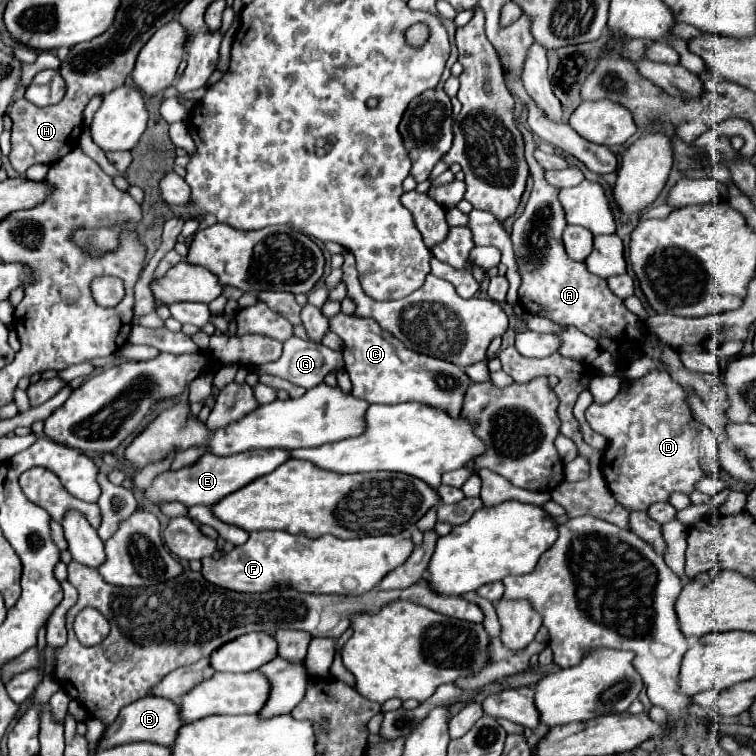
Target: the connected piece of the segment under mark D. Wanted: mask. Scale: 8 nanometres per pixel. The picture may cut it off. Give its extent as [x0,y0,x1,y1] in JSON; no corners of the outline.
[586,371,704,511]

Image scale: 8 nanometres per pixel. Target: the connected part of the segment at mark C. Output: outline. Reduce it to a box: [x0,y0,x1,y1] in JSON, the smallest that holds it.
[328,313,470,419]

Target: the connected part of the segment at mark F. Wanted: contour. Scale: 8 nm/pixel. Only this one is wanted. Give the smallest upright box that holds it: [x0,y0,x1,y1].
[202,531,414,595]

